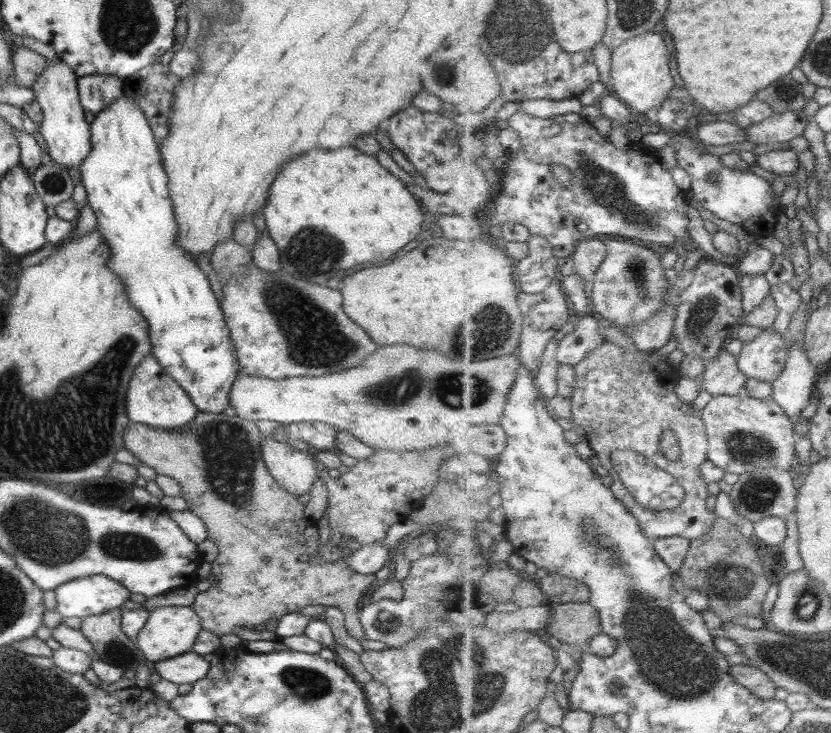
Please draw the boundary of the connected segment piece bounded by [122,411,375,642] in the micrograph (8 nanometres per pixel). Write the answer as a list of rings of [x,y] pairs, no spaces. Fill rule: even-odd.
[[[199,412],[195,413],[195,416],[188,423],[184,424],[180,430],[176,431],[164,431],[159,427],[147,427],[144,424],[137,424],[129,421],[123,429],[123,449],[128,450],[133,456],[136,456],[140,462],[145,466],[152,468],[157,475],[170,476],[173,480],[176,480],[180,486],[180,496],[185,500],[187,510],[192,512],[195,516],[198,516],[202,523],[205,525],[207,532],[207,539],[211,540],[218,549],[217,558],[211,562],[211,572],[217,582],[216,587],[209,588],[209,590],[198,594],[195,597],[195,601],[190,605],[193,612],[199,617],[200,627],[207,632],[212,632],[217,636],[221,637],[223,634],[229,634],[235,632],[235,628],[259,628],[263,627],[267,622],[275,620],[275,618],[283,617],[284,615],[290,615],[297,613],[303,606],[309,606],[309,604],[322,604],[326,607],[337,607],[344,616],[344,624],[346,626],[347,634],[354,638],[357,642],[359,639],[364,638],[363,629],[358,619],[359,607],[363,601],[363,594],[368,588],[371,588],[371,583],[375,580],[374,575],[361,575],[356,572],[352,572],[346,565],[346,558],[350,555],[351,548],[354,546],[342,540],[336,545],[327,542],[328,546],[335,546],[339,548],[343,553],[343,559],[337,559],[337,561],[325,561],[317,555],[318,548],[318,532],[315,528],[315,521],[311,520],[304,515],[302,508],[304,507],[297,501],[297,497],[293,494],[289,494],[284,488],[281,488],[274,480],[273,477],[267,472],[266,466],[264,465],[261,453],[260,453],[260,442],[262,435],[257,429],[254,421],[243,420],[237,415],[227,416],[224,413],[210,413],[210,412]]]

